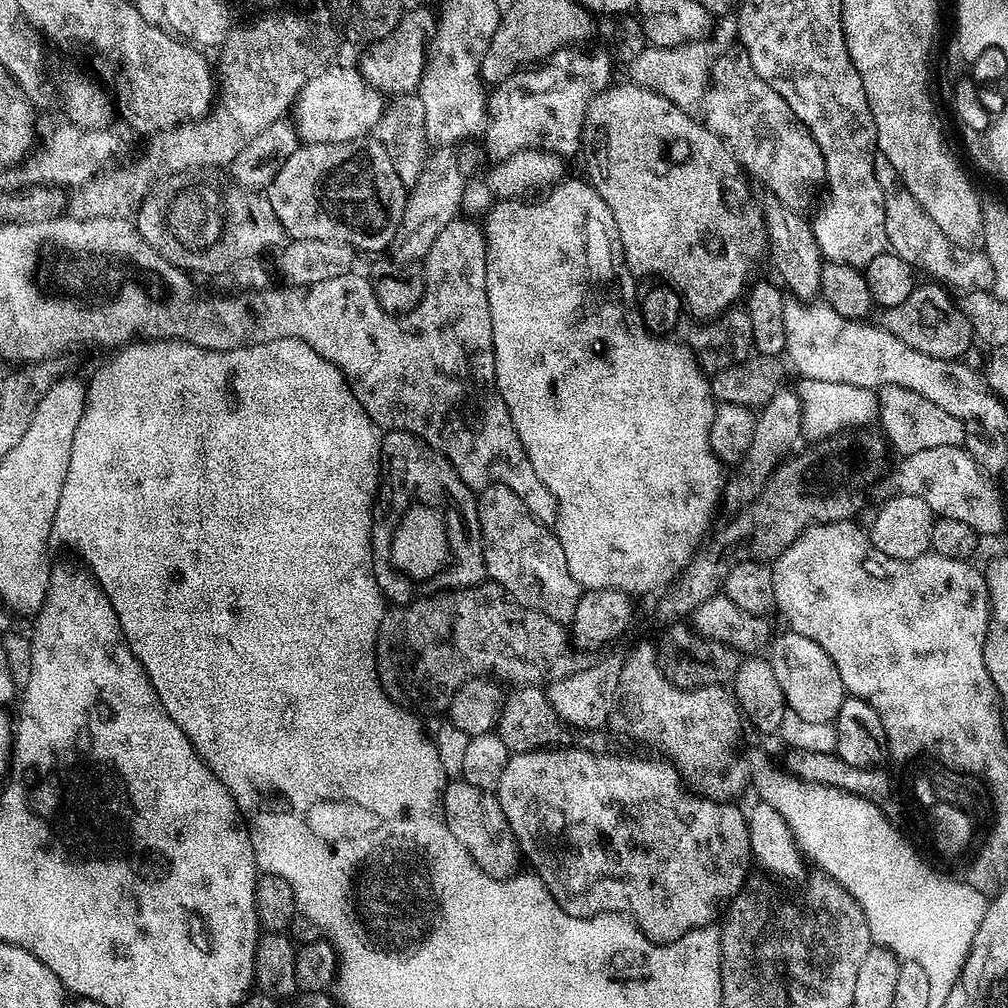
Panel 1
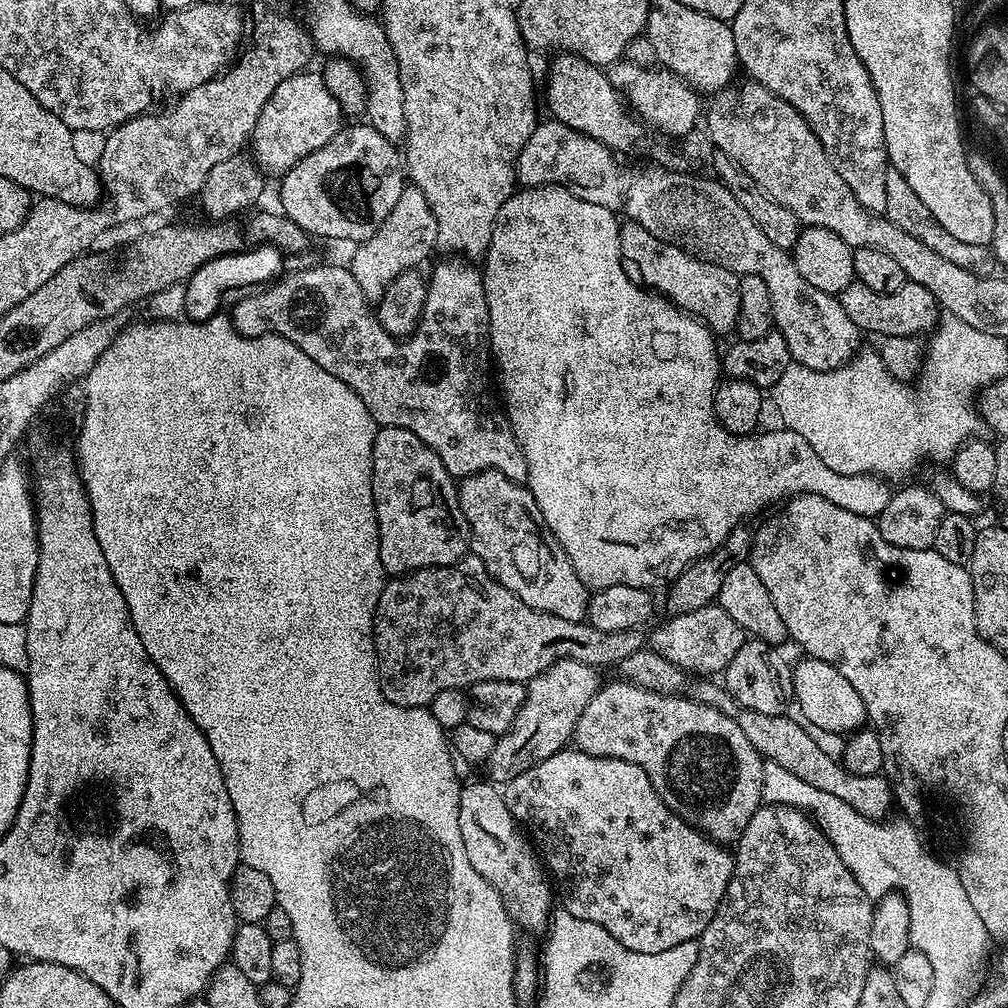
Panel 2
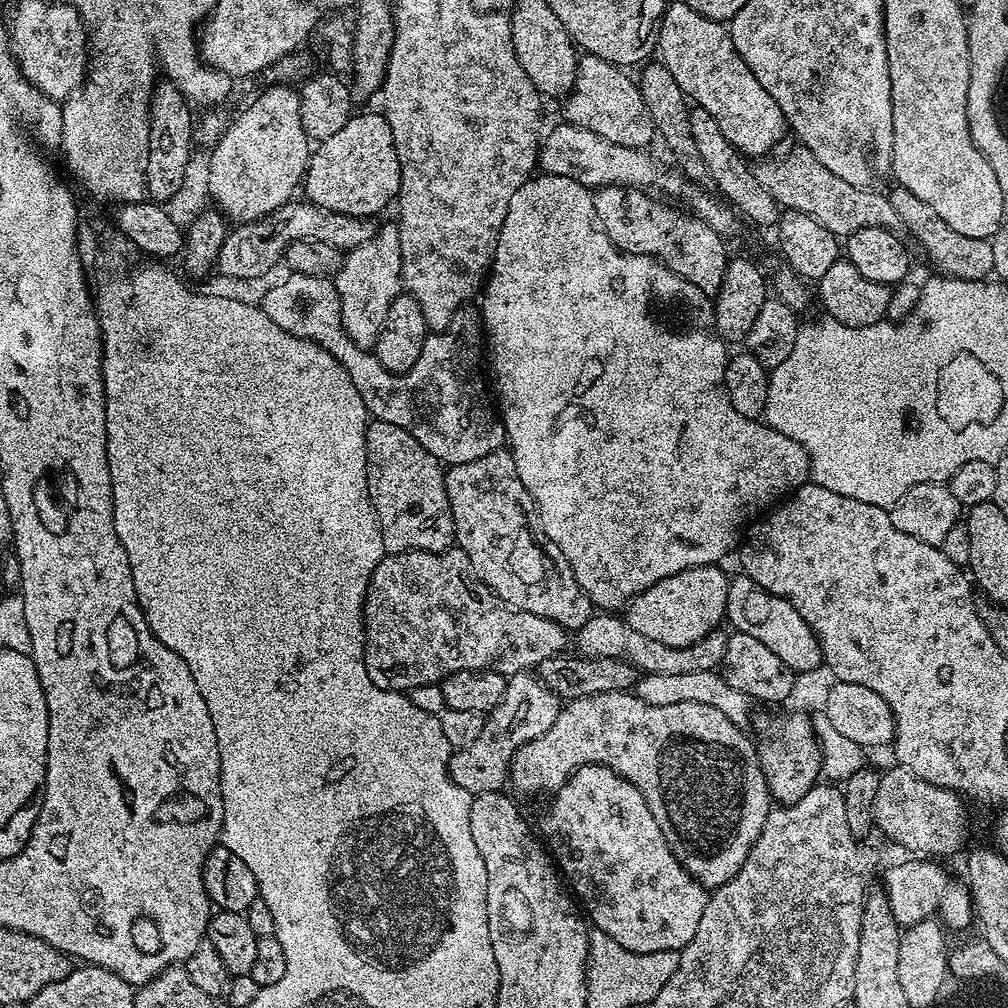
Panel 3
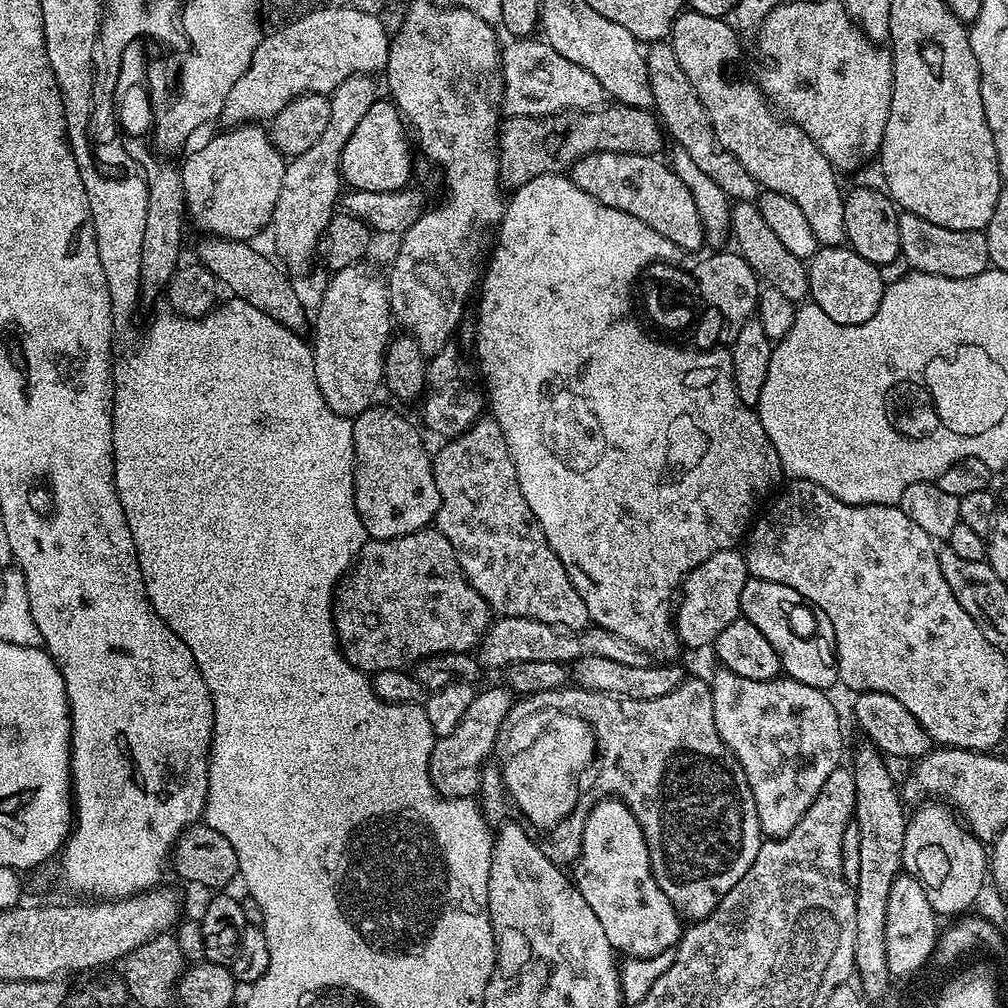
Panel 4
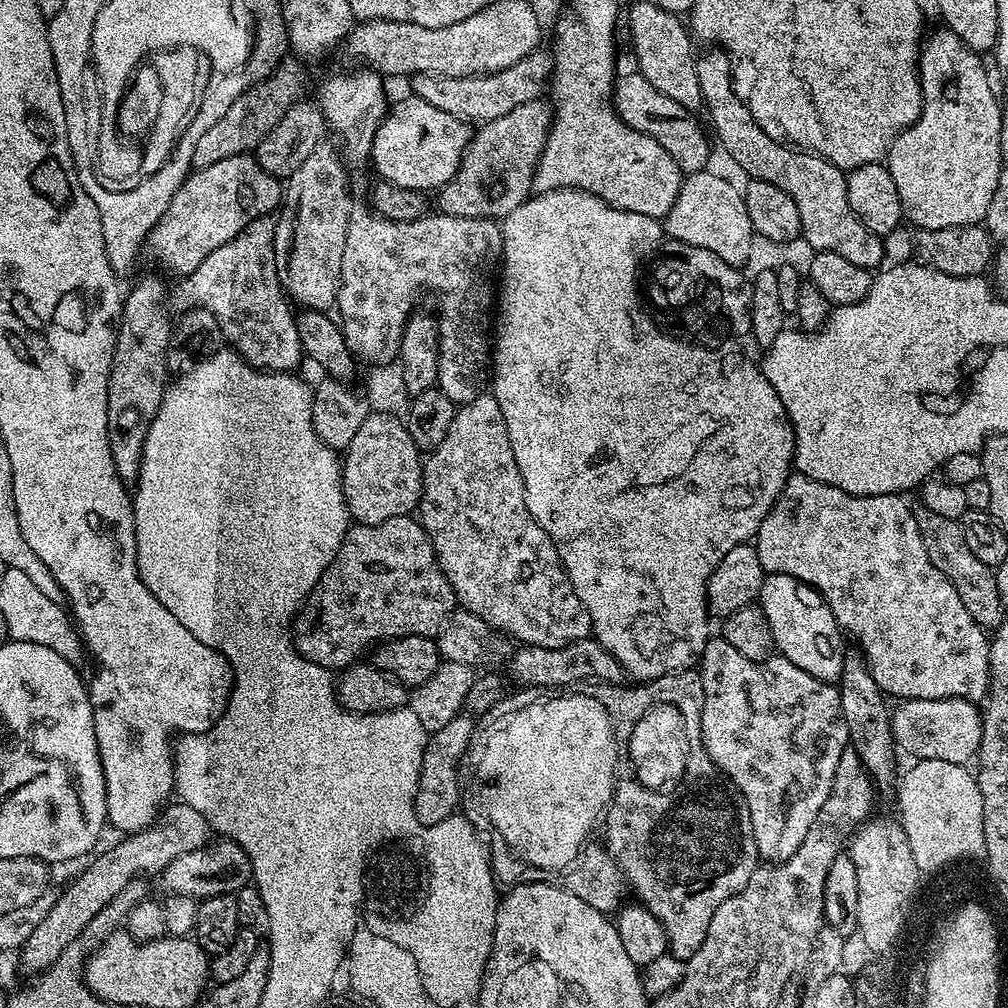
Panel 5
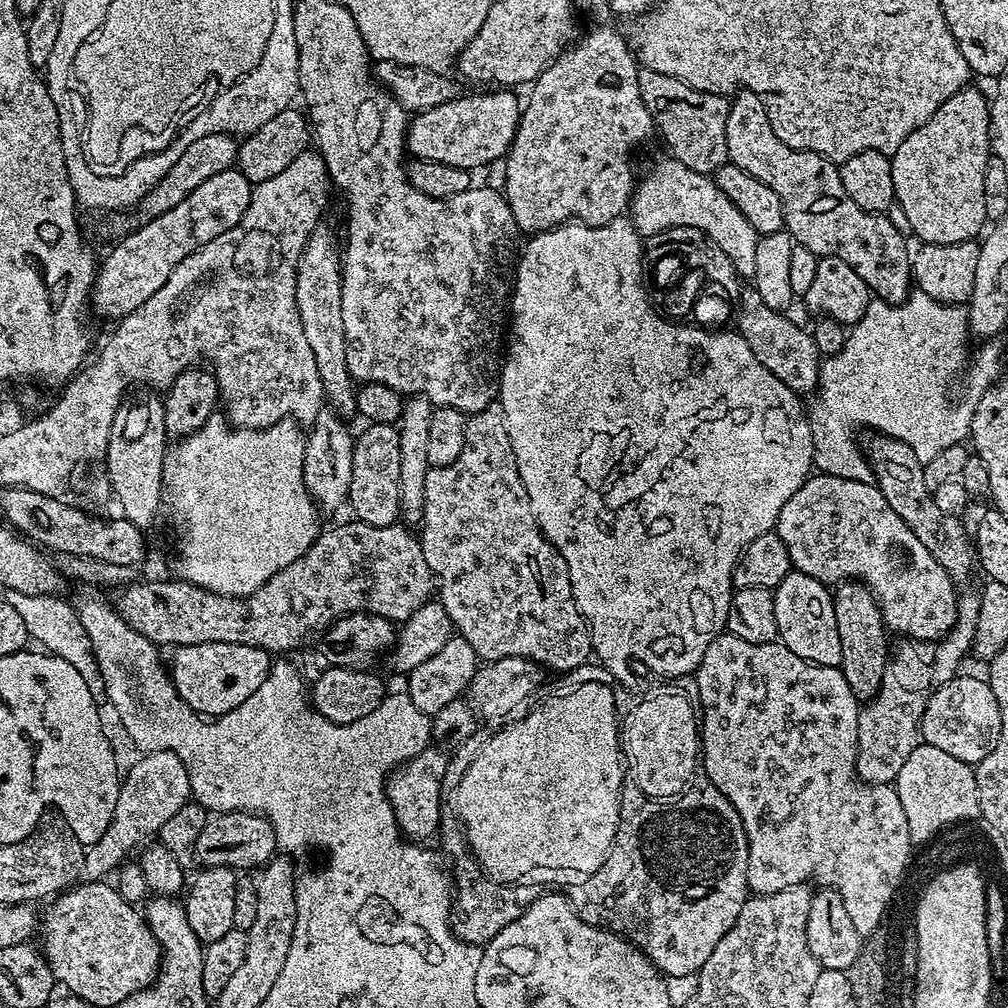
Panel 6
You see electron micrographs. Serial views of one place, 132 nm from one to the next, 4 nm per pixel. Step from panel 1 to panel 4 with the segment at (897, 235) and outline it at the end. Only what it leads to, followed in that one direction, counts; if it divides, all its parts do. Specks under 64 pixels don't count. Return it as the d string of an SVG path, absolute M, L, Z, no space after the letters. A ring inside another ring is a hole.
M901 211L898 238L903 263L908 263L907 267L917 272L942 278L974 278L990 267L990 250L983 231L946 230L946 226L934 226L934 222L918 218L918 214Z

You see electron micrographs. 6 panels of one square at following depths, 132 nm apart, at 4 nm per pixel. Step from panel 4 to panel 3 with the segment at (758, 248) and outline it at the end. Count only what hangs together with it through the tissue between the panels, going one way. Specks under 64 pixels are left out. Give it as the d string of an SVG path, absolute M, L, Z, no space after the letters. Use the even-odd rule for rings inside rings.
M663 62L652 63L645 63L639 69L639 71L641 70L640 76L638 75L640 93L652 119L652 127L658 133L659 139L661 136L668 143L668 148L672 151L673 158L676 159L675 167L679 169L684 178L691 185L697 186L703 191L715 193L714 178L710 178L710 170L706 167L706 161L702 159L697 144L694 143L694 133L690 131L690 101L684 95L682 86L678 86L678 82L674 82L674 74L670 74L668 67Z

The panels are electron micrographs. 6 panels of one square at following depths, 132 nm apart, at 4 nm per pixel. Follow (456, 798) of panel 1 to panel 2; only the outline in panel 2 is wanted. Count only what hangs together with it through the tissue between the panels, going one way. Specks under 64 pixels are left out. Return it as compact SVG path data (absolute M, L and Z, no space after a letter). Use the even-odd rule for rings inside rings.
M470 783L461 787L458 802L458 830L462 830L466 858L470 858L470 866L474 866L474 870L498 890L513 924L523 931L525 928L528 932L543 933L554 912L554 888L546 875L545 865L521 825L510 814L503 791L492 784Z

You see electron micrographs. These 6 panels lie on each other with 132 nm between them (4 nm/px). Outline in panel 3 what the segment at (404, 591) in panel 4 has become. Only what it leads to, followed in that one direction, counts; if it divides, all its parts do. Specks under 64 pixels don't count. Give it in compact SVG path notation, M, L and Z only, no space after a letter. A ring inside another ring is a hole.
M459 546L444 552L409 548L409 552L401 550L380 559L364 595L364 665L378 686L407 693L418 686L439 684L458 670L483 668L509 677L515 672L539 669L546 658L561 655L567 644L569 647L569 633L561 624L517 610L487 588L472 573L470 562Z

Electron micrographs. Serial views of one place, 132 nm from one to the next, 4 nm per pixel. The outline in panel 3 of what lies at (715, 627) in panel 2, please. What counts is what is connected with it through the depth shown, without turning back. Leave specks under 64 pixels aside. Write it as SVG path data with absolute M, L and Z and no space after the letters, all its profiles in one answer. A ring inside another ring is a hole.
M594 614L574 632L575 651L590 658L618 658L621 662L630 662L641 673L650 674L691 674L697 670L716 670L723 665L728 636L717 630L706 634L690 646L662 646L646 634L638 634L627 622L616 614Z

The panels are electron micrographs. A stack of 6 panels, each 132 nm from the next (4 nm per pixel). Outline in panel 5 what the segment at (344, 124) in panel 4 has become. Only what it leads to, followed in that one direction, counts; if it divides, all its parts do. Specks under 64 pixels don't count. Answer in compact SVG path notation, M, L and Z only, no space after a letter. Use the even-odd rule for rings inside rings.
M328 142L321 143L298 170L287 177L284 200L286 204L296 200L296 216L276 220L275 264L280 282L287 295L307 311L329 311L330 306L337 303L349 216L354 207L345 161L333 148Z

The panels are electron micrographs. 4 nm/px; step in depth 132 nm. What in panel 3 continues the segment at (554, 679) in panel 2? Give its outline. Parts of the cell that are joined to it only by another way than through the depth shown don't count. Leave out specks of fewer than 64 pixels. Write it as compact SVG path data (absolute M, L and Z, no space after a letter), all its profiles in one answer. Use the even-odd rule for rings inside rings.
M525 670L515 672L508 677L506 694L502 702L493 712L484 716L484 729L470 746L453 751L448 760L450 778L462 790L470 793L498 792L510 780L512 759L516 751L526 742L536 740L550 726L554 726L554 718L558 718L562 707L560 697L554 695L545 684L540 682L539 675Z

